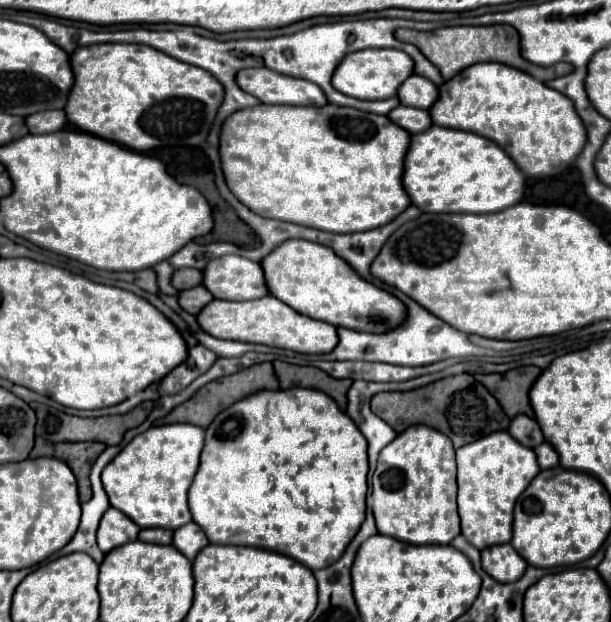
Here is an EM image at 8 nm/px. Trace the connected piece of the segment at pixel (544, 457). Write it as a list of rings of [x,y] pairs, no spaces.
[[[542,442],[540,446],[536,446],[534,452],[538,456],[538,464],[540,464],[542,470],[558,466],[558,454],[556,454],[556,450],[548,442]]]

